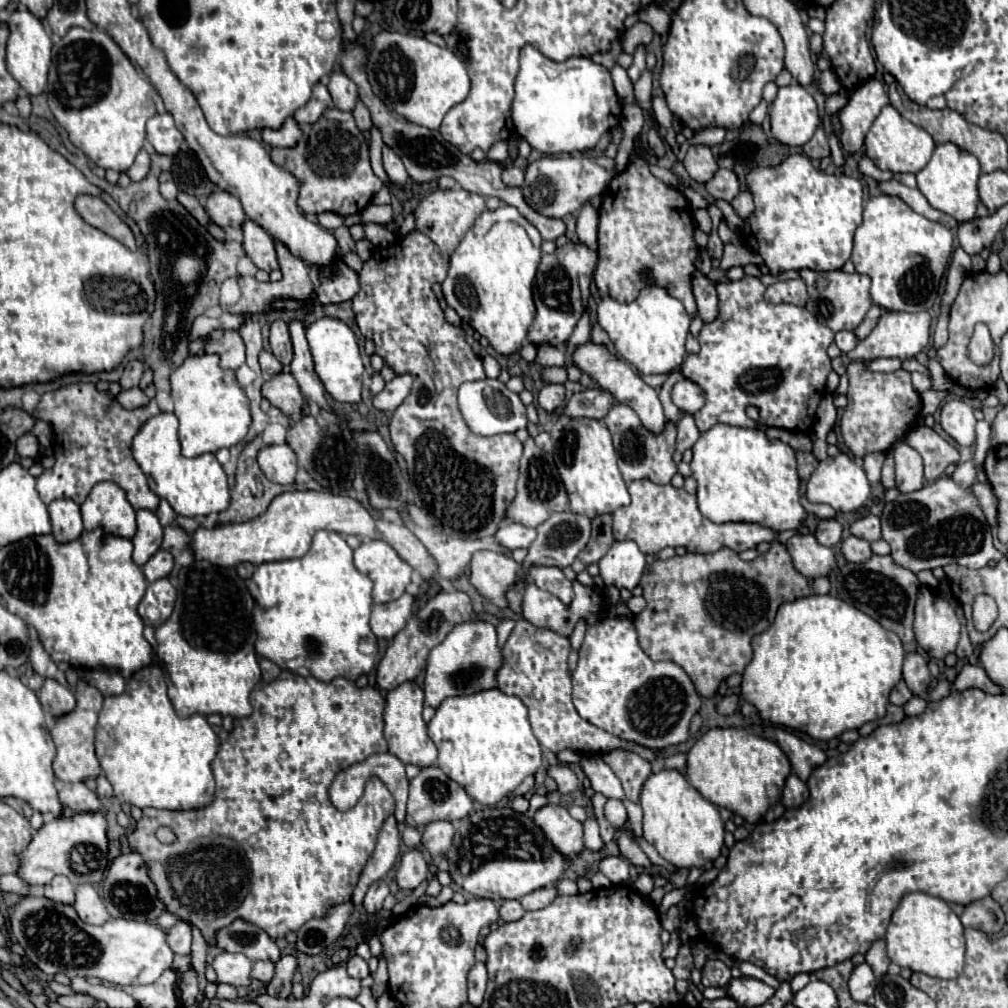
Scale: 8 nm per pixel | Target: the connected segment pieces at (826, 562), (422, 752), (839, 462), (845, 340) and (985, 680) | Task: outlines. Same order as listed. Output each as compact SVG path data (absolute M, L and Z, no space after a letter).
M793 535L787 541L793 565L805 577L823 577L835 567L835 553L815 541L813 535Z
M405 681L387 693L385 705L385 739L389 745L389 753L395 755L405 765L431 767L437 761L437 747L427 735L427 723L421 717L423 711L423 689L415 681Z
M845 453L819 461L819 465L815 467L815 471L807 481L807 499L811 503L827 503L835 511L843 511L843 513L855 511L863 507L869 497L871 497L871 487L865 477L865 471L859 465L855 465L855 461Z
M837 331L837 333L835 333L835 343L837 343L837 347L839 347L843 353L847 353L847 351L851 351L859 341L857 341L857 337L853 335L853 331Z
M963 665L963 669L959 671L959 675L955 677L953 681L953 687L957 691L963 691L963 689L971 689L971 687L977 687L977 689L983 689L985 693L1003 693L1001 687L997 687L985 673L983 667L979 665Z

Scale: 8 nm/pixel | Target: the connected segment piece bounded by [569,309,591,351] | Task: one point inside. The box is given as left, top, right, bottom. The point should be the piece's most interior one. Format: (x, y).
(581, 334)

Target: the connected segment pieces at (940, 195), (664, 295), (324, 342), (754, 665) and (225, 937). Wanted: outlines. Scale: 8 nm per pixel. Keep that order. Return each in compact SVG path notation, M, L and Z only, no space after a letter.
M941 143L941 145L935 145L929 163L917 173L917 187L933 209L945 211L953 215L959 223L963 223L963 221L971 221L977 213L979 173L981 169L975 155L959 149L955 143Z
M643 287L635 301L619 303L611 297L603 297L597 307L599 325L607 331L619 357L637 367L643 375L677 371L685 357L685 337L689 331L689 313L683 303L669 295L665 287Z
M321 317L307 327L307 341L313 353L315 371L321 377L325 391L331 393L333 399L341 403L357 403L361 401L361 377L363 377L363 361L359 353L359 345L355 333L335 317Z
M809 595L781 605L773 625L755 635L751 645L755 653L743 673L743 699L757 707L761 719L807 733L817 741L829 741L843 731L859 729L869 721L881 719L885 715L889 693L901 679L905 659L903 643L897 633L885 629L879 621L857 607L831 595Z
M239 919L217 933L217 947L229 953L243 953L251 961L269 959L275 963L281 959L279 947L271 937L267 937L267 933L263 933L263 929Z

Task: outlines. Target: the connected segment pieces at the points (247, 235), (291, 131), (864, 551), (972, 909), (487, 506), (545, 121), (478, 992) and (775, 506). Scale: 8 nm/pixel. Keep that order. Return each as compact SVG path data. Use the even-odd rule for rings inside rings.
M249 219L243 223L243 249L247 257L263 271L269 273L279 267L271 235L261 225Z
M289 117L281 129L265 129L263 131L263 141L271 147L295 147L301 141L303 133L293 117Z
M849 535L841 543L841 553L851 563L863 563L863 561L869 561L871 547L869 547L867 541L863 541L863 539L855 537L855 535Z
M991 895L969 903L965 911L961 913L961 923L965 927L981 929L985 933L999 933L1005 925L1005 913L997 901L993 901Z
M417 229L399 239L397 245L377 247L373 255L363 263L359 273L359 293L351 299L357 325L361 333L375 343L375 353L397 375L411 375L413 387L405 401L391 415L391 441L395 451L403 455L407 473L411 479L413 503L433 517L443 533L451 537L491 537L501 519L505 519L507 505L515 497L515 481L519 477L519 457L523 455L523 443L513 433L501 433L495 437L475 437L457 407L457 389L463 381L485 379L481 359L473 353L465 341L465 331L445 321L445 313L439 299L433 293L433 285L447 277L449 261L441 257L437 245Z
M533 45L521 49L521 69L515 79L515 99L511 103L511 119L517 133L537 151L547 155L573 153L593 149L599 137L615 129L621 121L621 103L617 99L609 69L589 57L569 57L567 61L551 61Z
M477 963L471 973L469 973L469 1003L473 1007L479 1007L483 1003L483 995L485 995L485 987L487 987L487 971L483 963Z
M713 425L693 445L691 471L697 481L699 511L715 523L747 521L771 525L779 533L797 529L807 519L807 511L799 503L795 449L779 439L769 439L763 429Z

